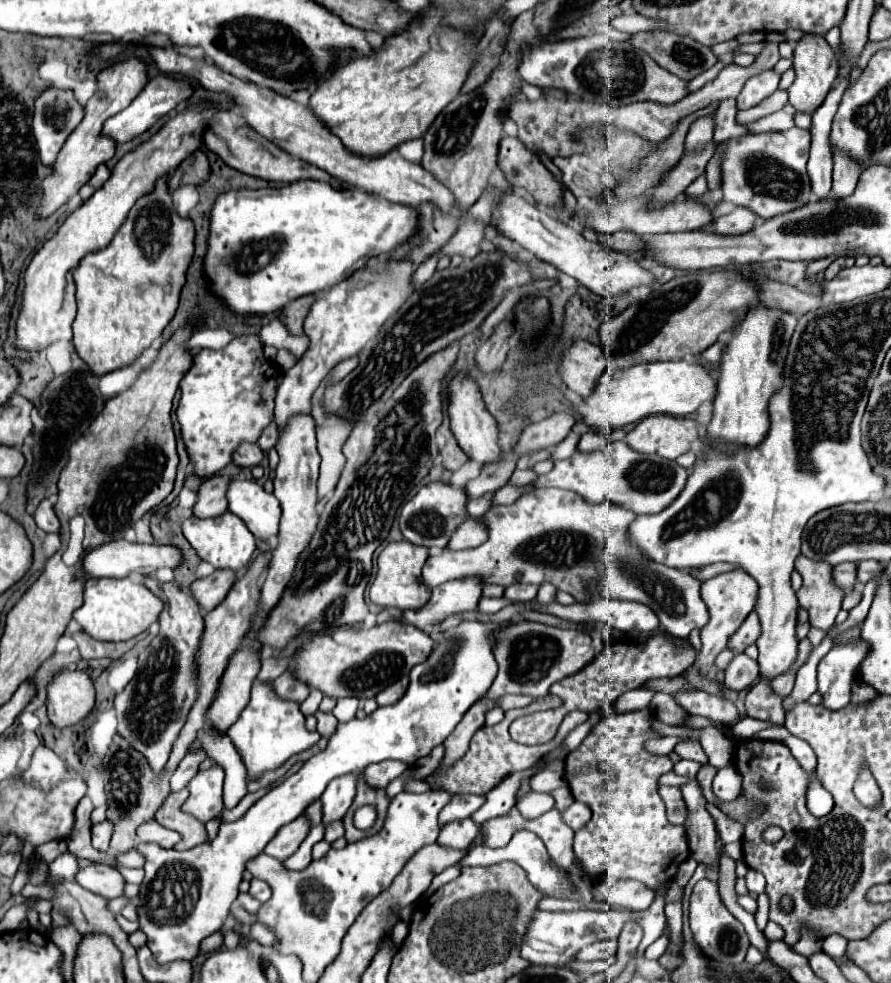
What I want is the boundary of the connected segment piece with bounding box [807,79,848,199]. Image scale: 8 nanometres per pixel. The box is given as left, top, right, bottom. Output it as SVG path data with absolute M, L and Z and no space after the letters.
M848 79L838 83L824 103L812 113L812 145L810 145L810 159L807 162L807 172L811 181L811 189L818 199L830 195L832 188L832 151L830 145L830 127L836 115L838 103L842 93L848 87Z

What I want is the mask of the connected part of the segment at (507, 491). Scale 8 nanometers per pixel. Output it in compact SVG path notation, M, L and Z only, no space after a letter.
M504 485L498 493L494 493L492 505L510 505L510 503L514 503L522 493L526 493L530 487L532 487L532 485L526 485L524 489L516 489L516 487L512 487L512 485Z

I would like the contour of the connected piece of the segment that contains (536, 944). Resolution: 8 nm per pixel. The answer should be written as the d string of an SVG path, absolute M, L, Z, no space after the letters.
M534 911L520 945L520 953L526 961L536 965L564 965L566 961L572 961L576 951L584 945L618 937L624 923L626 921L618 921L612 911Z

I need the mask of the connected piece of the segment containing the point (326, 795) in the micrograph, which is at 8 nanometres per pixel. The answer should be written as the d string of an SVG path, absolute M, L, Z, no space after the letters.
M358 773L334 779L322 793L320 801L322 801L322 825L324 827L330 825L332 821L340 821L346 815L356 795L356 775Z

